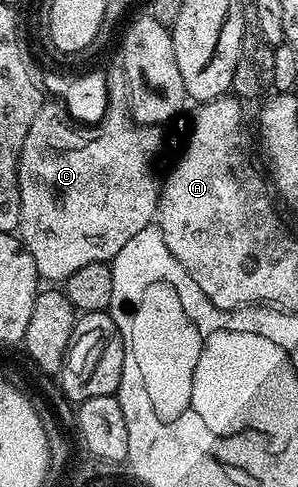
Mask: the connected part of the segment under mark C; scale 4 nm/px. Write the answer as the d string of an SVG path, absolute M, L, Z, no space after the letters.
M115 64L115 67L109 70L107 84L107 111L103 118L94 124L84 124L72 119L62 101L44 101L42 108L37 112L37 116L29 128L29 136L25 136L25 144L19 153L19 228L17 234L24 248L29 252L29 256L33 256L33 264L37 268L40 279L47 281L48 278L51 281L48 283L51 284L62 283L69 276L73 276L73 272L77 272L77 268L85 268L85 264L93 264L94 262L110 263L117 256L117 252L121 252L121 248L125 248L125 244L129 244L129 240L133 240L133 236L137 236L137 232L141 232L141 228L152 225L156 221L159 212L161 186L157 178L155 182L155 174L151 171L153 162L147 159L148 131L138 125L131 116L131 93L127 87L127 74L123 71L122 65Z

